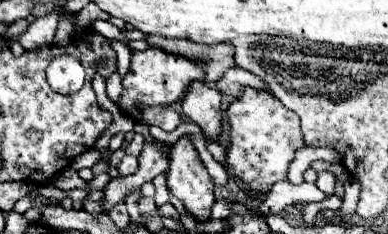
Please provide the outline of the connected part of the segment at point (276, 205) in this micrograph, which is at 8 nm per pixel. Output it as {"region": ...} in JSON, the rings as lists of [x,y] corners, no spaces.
{"region":[[[289,180],[277,182],[275,190],[271,190],[265,198],[265,204],[261,204],[259,212],[265,216],[267,214],[279,214],[281,210],[285,210],[287,206],[293,204],[303,204],[303,202],[321,202],[325,200],[327,194],[323,194],[317,186],[309,186],[309,184],[291,184]]]}

